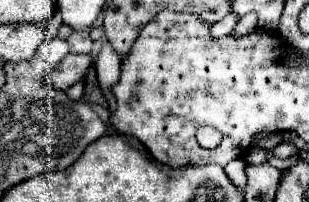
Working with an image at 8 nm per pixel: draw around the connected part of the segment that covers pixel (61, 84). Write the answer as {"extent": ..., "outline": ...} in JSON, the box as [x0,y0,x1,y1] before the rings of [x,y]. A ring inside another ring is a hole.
{"extent":[45,53,93,91],"outline":[[[69,53],[63,61],[59,61],[53,71],[47,73],[45,83],[53,91],[67,91],[77,79],[81,79],[89,65],[93,63],[91,55],[81,55],[81,53]]]}

